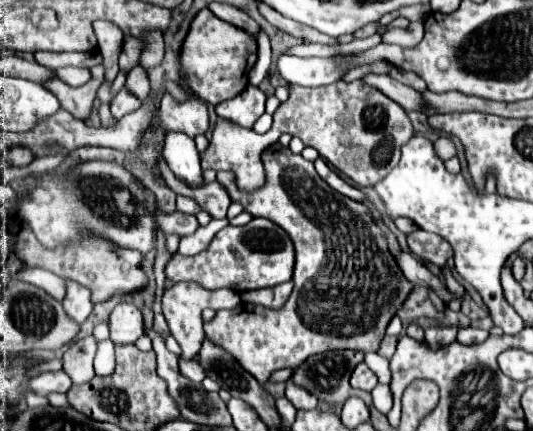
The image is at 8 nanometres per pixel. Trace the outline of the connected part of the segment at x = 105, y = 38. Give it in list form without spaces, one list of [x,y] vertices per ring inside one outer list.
[[[97,20],[93,22],[93,32],[99,40],[99,52],[103,56],[103,66],[105,66],[105,82],[101,84],[101,88],[97,90],[97,100],[101,100],[103,104],[111,102],[111,86],[115,76],[119,74],[119,66],[117,66],[117,58],[121,54],[121,30],[113,24],[113,22],[105,22],[105,20]]]

